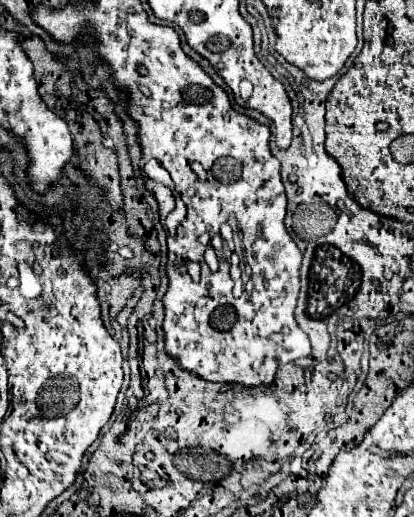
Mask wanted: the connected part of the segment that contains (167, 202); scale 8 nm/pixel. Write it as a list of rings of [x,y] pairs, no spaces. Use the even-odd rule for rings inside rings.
[[[144,182],[144,186],[146,186],[148,192],[154,194],[156,202],[160,206],[160,218],[166,218],[168,212],[172,212],[172,208],[174,208],[174,196],[172,196],[172,192],[166,186],[160,186],[156,182]]]

